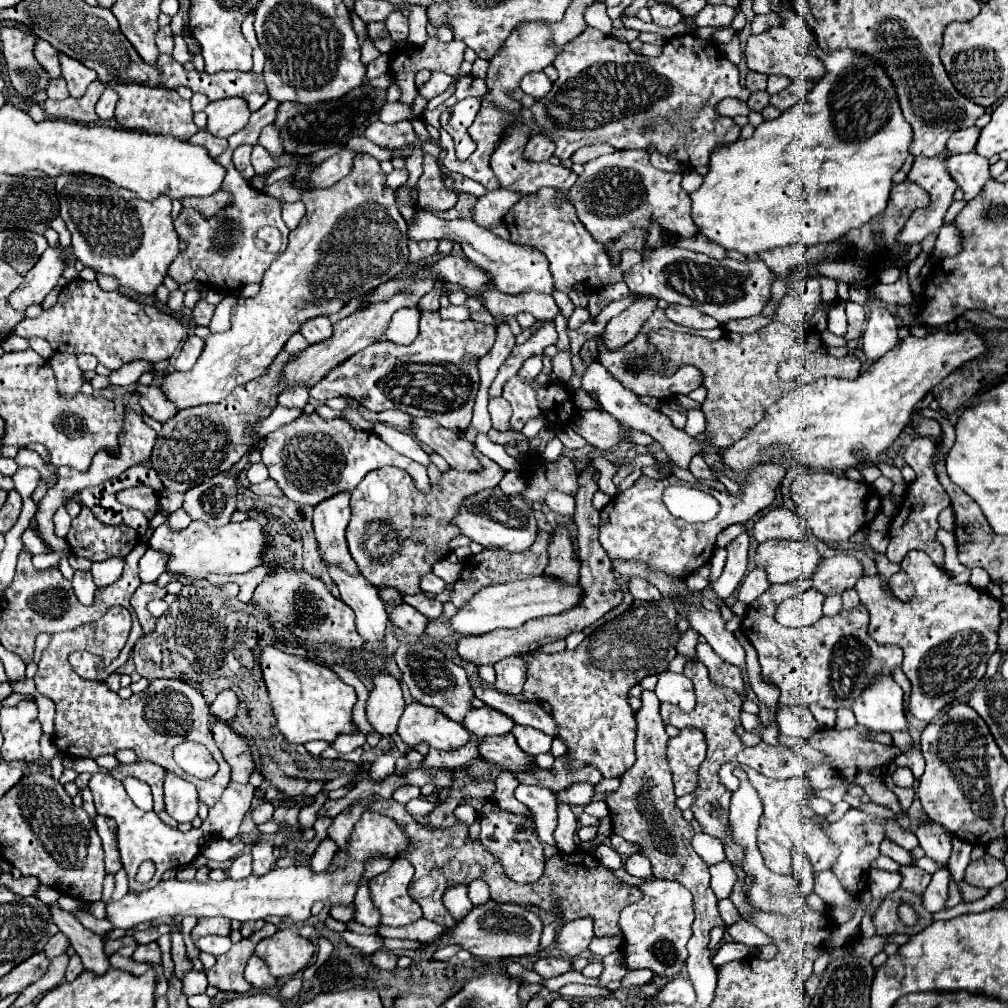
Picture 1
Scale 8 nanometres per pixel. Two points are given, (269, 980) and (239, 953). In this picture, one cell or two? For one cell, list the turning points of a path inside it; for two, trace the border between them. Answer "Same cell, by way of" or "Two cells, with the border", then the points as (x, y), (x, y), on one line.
Two cells, with the border (253, 992), (252, 985), (245, 977), (245, 969), (250, 956), (255, 953)

